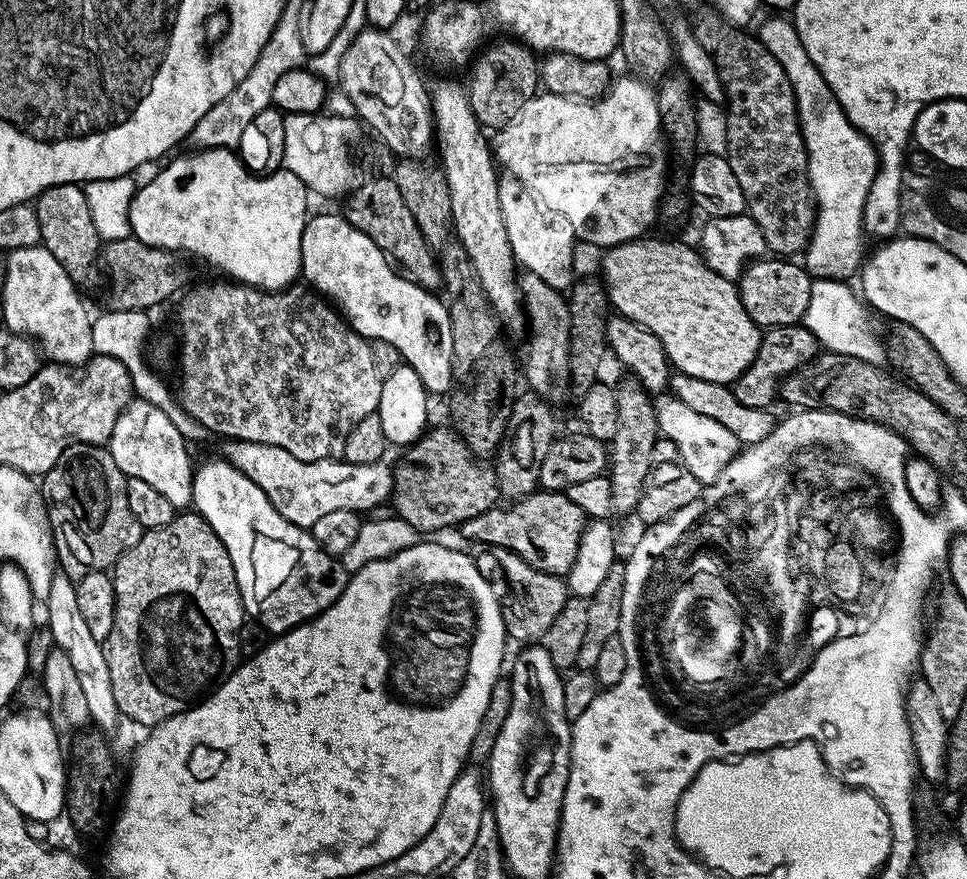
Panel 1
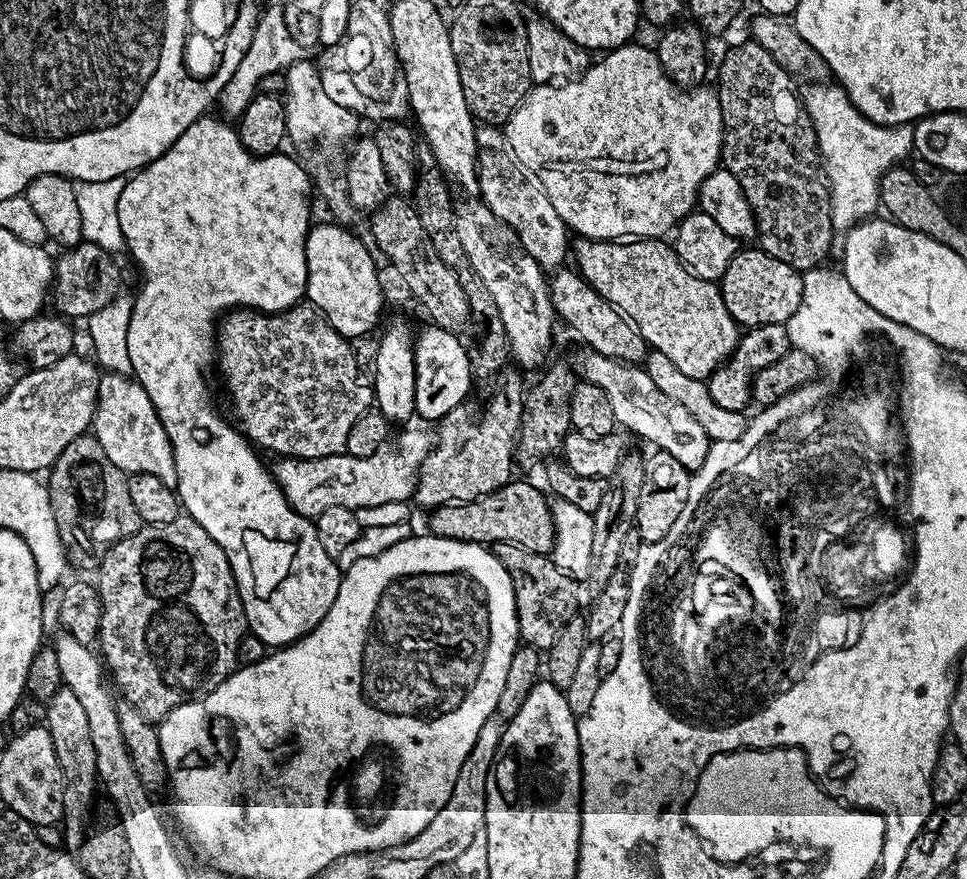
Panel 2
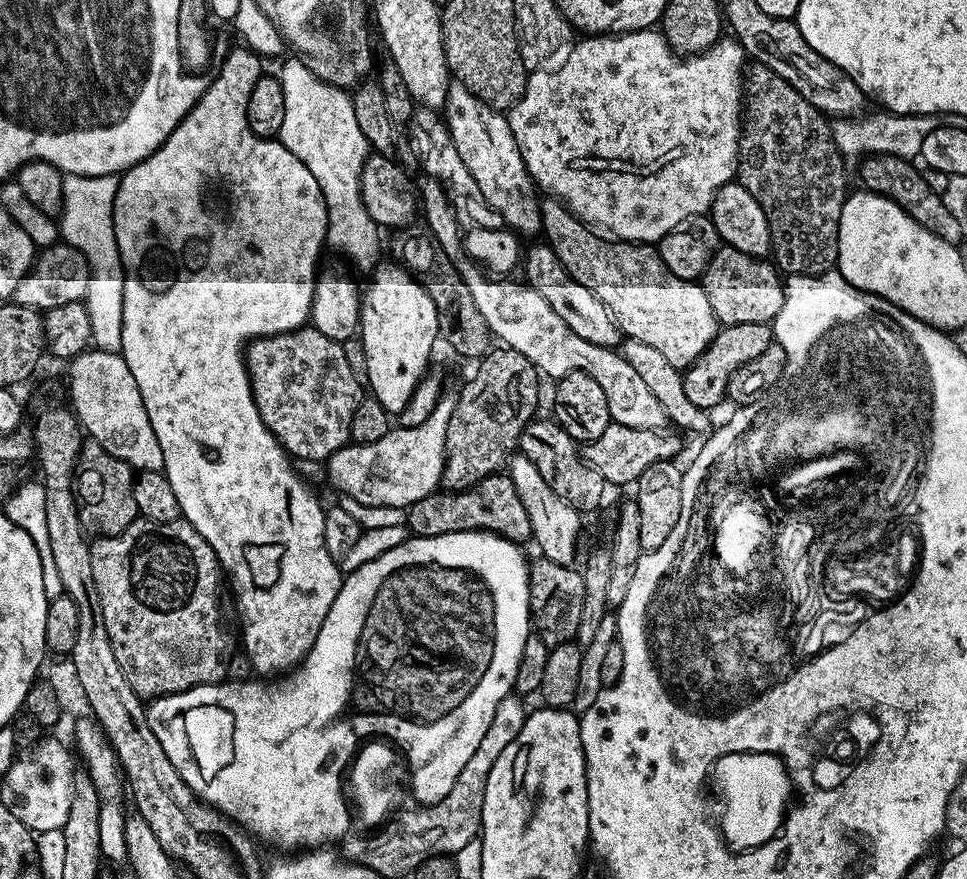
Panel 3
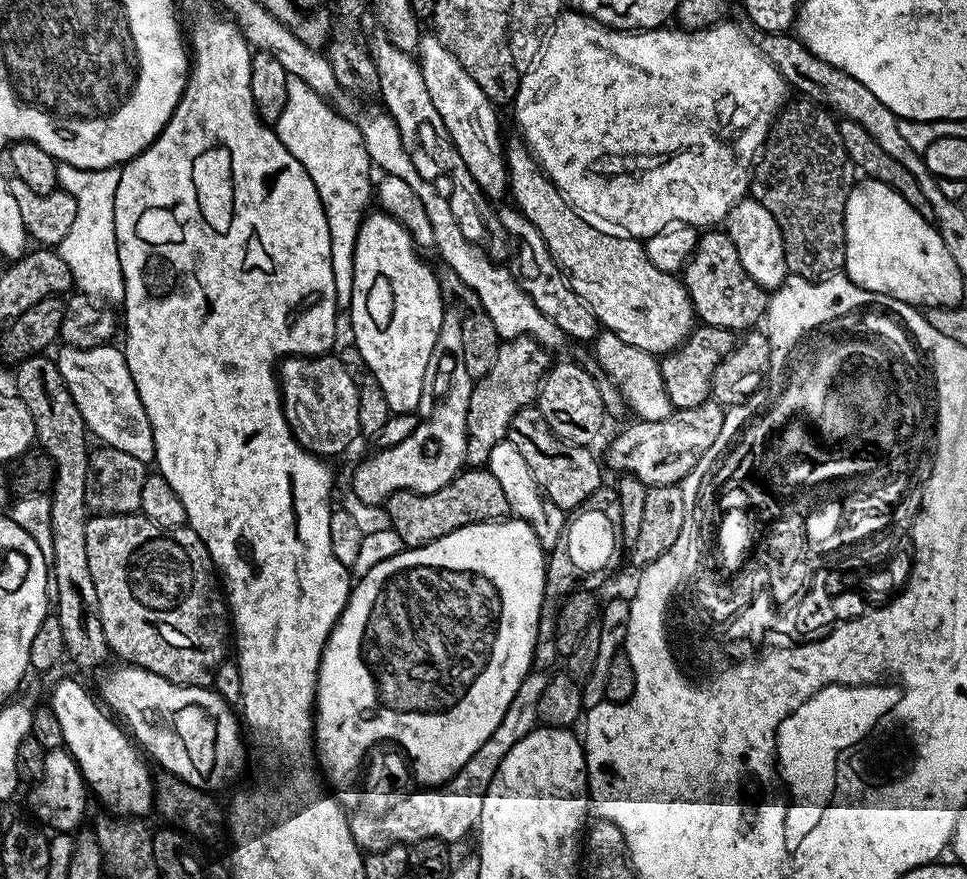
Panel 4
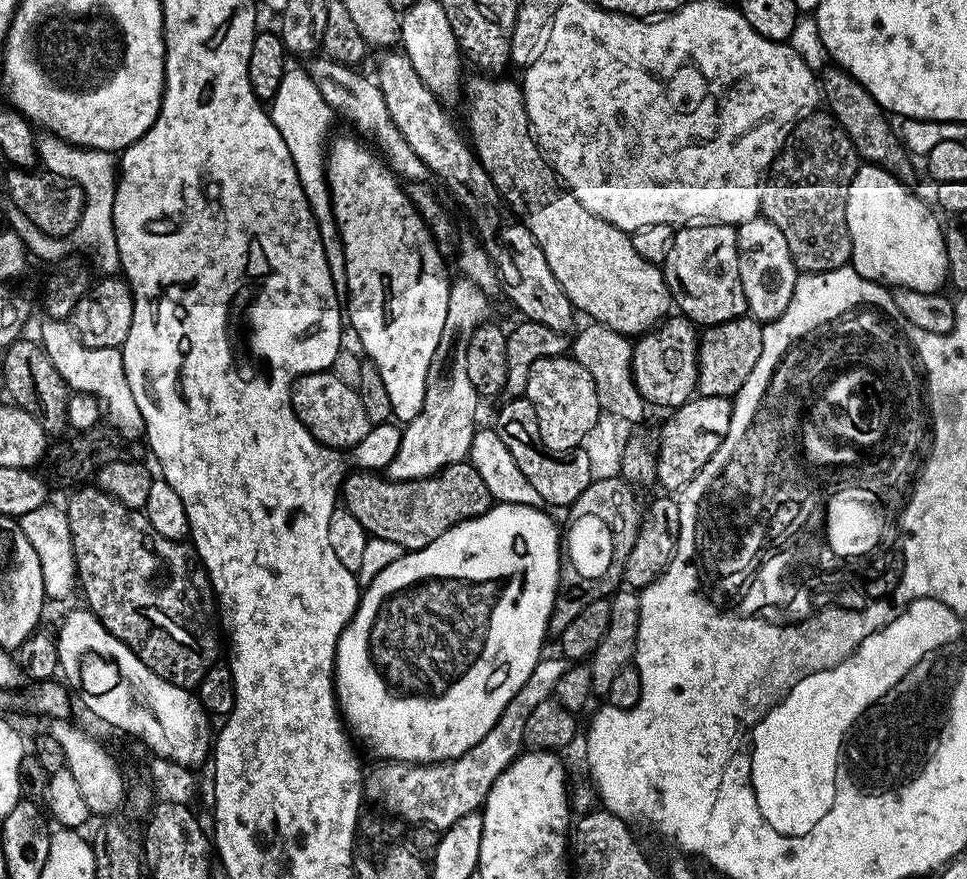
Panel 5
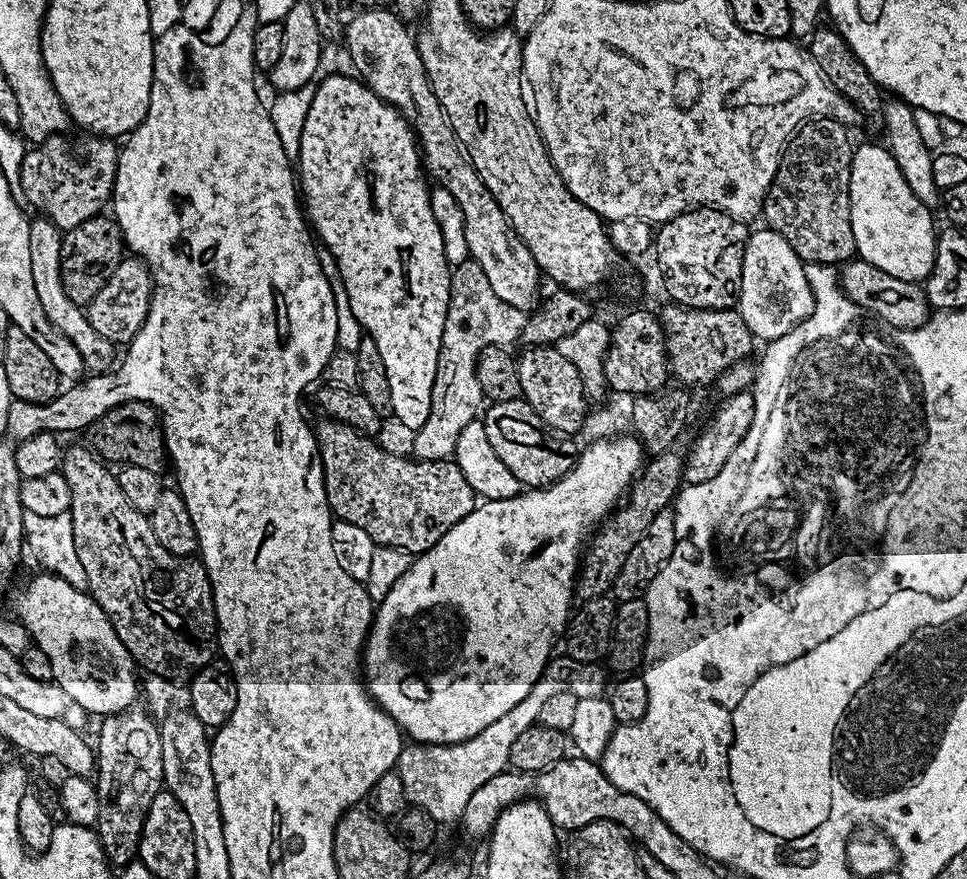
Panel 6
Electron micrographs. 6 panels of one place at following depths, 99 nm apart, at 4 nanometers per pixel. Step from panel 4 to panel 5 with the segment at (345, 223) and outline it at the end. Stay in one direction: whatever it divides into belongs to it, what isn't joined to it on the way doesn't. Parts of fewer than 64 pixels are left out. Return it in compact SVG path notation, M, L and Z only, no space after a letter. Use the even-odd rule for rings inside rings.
M289 67L282 78L282 86L278 86L278 94L274 94L270 102L270 115L274 126L278 126L278 134L282 134L282 142L286 142L286 150L290 150L290 158L294 158L294 170L298 170L300 185L310 202L312 216L316 219L326 262L330 262L334 290L341 294L347 293L344 249L340 247L340 229L332 213L332 191L328 188L326 171L326 145L330 140L328 131L332 128L334 111L322 98L318 86L303 67Z

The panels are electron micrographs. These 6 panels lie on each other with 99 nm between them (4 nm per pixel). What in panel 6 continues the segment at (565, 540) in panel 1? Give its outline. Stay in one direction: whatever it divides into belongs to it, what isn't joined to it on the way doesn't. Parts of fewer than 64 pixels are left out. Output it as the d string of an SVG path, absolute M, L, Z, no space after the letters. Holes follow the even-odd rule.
M331 418L321 419L321 424L315 425L316 445L320 451L320 461L324 471L324 485L328 507L335 519L351 522L366 530L370 538L378 546L398 546L413 554L430 550L466 514L476 509L478 497L475 490L466 482L466 474L458 467L455 459L447 460L418 460L404 456L395 456L387 452L371 436L354 430L349 424Z

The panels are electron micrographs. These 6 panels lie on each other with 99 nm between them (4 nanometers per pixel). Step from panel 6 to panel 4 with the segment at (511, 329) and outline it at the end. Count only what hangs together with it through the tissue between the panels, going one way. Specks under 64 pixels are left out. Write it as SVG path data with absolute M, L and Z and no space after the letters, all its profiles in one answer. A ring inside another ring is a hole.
M455 310L445 311L442 326L438 334L438 342L434 342L434 350L430 353L430 362L426 366L426 378L422 399L420 399L419 415L422 419L410 434L410 438L402 438L398 446L381 447L381 452L373 454L356 468L352 476L352 492L364 504L383 505L396 492L433 492L442 490L465 467L466 461L466 410L470 406L470 394L474 381L466 374L466 362L462 358L462 322Z

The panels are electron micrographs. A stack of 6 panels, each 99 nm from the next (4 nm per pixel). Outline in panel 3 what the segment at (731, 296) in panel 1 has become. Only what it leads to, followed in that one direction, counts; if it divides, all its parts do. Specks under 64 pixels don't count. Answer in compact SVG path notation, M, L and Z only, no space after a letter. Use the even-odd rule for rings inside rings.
M555 198L545 199L540 212L542 236L548 247L554 250L568 274L585 284L607 306L627 339L654 346L677 370L691 366L710 346L718 331L718 321L714 310L710 310L703 283L670 274L651 243L605 238Z

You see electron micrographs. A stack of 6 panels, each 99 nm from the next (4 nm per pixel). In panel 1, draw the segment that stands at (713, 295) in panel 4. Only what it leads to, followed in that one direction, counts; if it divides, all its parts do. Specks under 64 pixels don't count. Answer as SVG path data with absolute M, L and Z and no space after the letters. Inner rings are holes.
M761 258L752 261L739 278L740 301L746 308L746 314L750 314L752 321L761 329L799 324L810 305L812 282L807 269L799 263L796 265L791 259Z

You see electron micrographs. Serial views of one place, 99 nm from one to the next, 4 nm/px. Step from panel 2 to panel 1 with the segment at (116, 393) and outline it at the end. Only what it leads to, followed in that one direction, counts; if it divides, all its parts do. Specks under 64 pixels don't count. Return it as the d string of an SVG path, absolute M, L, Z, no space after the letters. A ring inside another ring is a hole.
M139 398L133 399L124 408L118 422L114 422L112 437L106 447L124 476L142 478L142 482L159 490L170 501L170 506L177 510L187 509L191 505L194 463L188 457L189 445L184 436L178 434L174 422L170 422L170 418L166 418L158 406L150 406L150 402Z

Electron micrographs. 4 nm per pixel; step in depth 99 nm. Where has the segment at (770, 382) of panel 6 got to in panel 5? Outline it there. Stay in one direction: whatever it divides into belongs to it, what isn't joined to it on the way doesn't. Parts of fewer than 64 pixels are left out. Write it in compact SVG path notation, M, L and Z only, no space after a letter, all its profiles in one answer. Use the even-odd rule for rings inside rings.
M850 264L826 272L799 273L795 280L794 294L791 295L789 306L778 318L764 324L761 357L758 358L757 365L742 384L742 390L736 393L733 399L729 435L736 436L742 432L743 427L747 427L747 422L751 419L751 412L755 411L758 390L764 389L778 355L784 351L785 345L788 345L788 341L792 340L793 336L798 336L805 329L812 328L813 324L827 320L829 316L835 316L848 305L856 303L856 300L873 299L876 301L881 299L885 295L884 291L886 290L883 285L862 278Z

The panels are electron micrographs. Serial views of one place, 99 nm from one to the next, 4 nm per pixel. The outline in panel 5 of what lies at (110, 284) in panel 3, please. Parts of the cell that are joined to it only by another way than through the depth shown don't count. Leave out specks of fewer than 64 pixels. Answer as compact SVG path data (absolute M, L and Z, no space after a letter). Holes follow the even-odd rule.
M40 134L36 137L36 154L43 171L52 172L55 176L74 182L84 191L84 209L82 218L78 218L78 226L66 239L59 236L47 236L26 214L9 211L7 227L18 234L25 249L44 260L56 260L68 252L68 244L85 252L104 274L120 272L120 255L118 254L118 238L114 230L114 194L118 179L118 156L115 152L103 152L97 148L79 148L69 140L59 140L51 134Z

